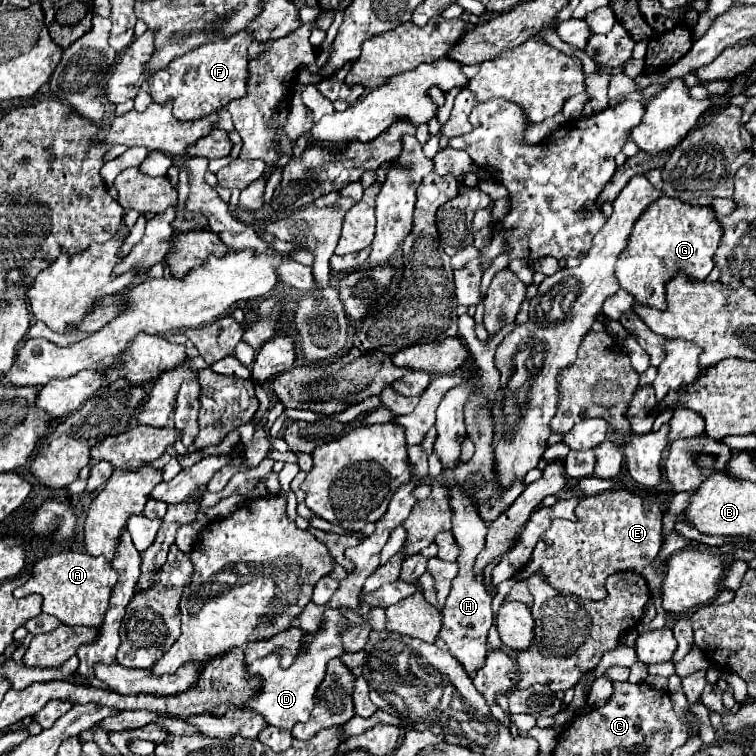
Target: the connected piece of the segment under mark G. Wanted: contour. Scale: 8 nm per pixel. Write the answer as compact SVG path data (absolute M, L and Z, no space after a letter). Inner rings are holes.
M660 197L640 219L634 223L628 247L622 251L616 263L616 277L620 287L634 295L636 303L650 305L654 309L666 309L664 285L676 271L684 271L692 279L706 279L714 269L714 253L720 245L724 229L716 221L712 207L688 205L680 199Z

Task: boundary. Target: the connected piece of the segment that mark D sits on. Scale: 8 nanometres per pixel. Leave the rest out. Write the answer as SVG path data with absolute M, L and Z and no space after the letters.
M326 609L322 625L314 633L310 633L310 643L300 641L300 649L294 657L294 663L288 669L280 667L280 659L282 659L280 651L282 649L270 653L264 659L256 659L254 663L250 663L248 673L260 675L264 679L264 689L258 699L248 701L248 705L244 705L244 707L254 709L256 713L264 715L268 725L274 725L280 729L292 729L294 723L300 723L300 721L306 723L310 719L310 713L314 707L316 689L326 675L328 661L334 657L340 657L344 653L342 635L344 635L346 627L348 627L348 619L342 617L340 609Z

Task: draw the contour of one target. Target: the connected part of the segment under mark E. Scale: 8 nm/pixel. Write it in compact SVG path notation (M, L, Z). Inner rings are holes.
M610 489L610 491L602 491L598 495L592 495L592 497L584 497L584 499L580 499L580 503L576 507L576 517L578 517L576 521L566 521L566 519L552 521L548 531L538 541L538 545L532 553L532 561L528 561L528 565L524 567L524 571L520 571L520 575L516 575L516 579L526 579L534 573L544 573L552 587L566 591L566 593L574 593L582 599L596 599L598 601L608 595L606 587L604 587L608 575L618 573L618 571L640 573L642 567L652 563L660 551L662 509L654 501L648 501L634 491Z

